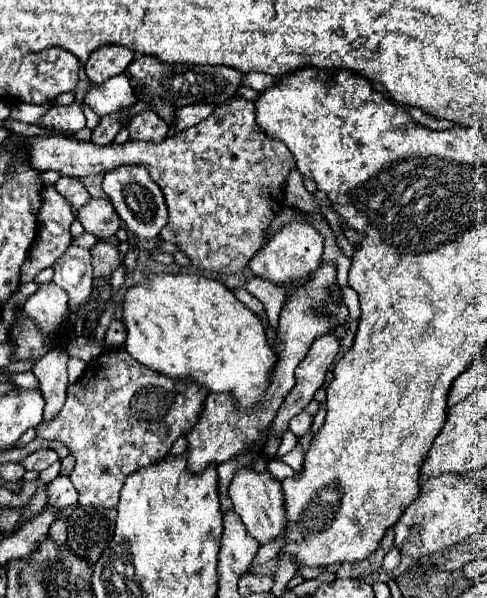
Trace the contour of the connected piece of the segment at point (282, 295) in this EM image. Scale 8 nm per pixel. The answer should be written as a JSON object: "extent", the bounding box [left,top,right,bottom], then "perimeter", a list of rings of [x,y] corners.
{"extent":[245,276,289,328],"perimeter":[[[253,276],[253,278],[245,284],[245,290],[249,290],[257,300],[263,302],[263,306],[265,306],[265,310],[267,310],[269,326],[271,326],[271,328],[277,328],[279,312],[281,312],[281,308],[283,308],[283,306],[287,304],[287,300],[289,300],[287,288],[285,288],[285,286],[271,284],[271,282],[263,280],[263,278]]]}

